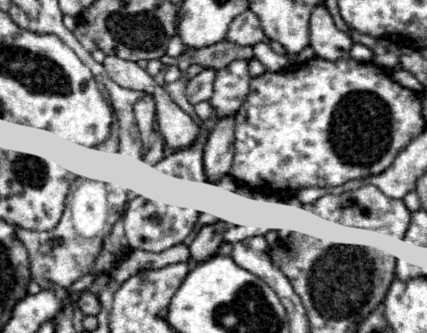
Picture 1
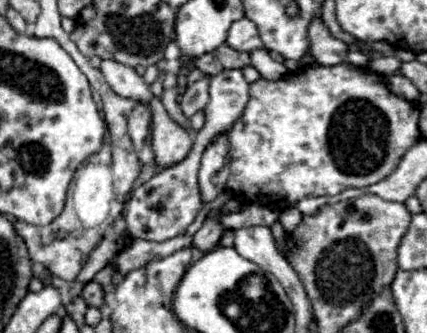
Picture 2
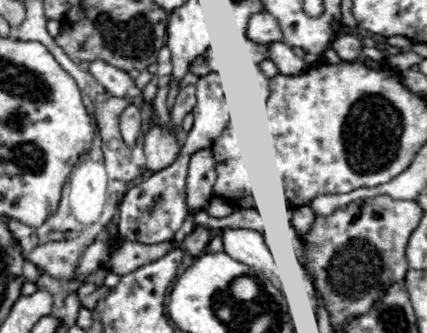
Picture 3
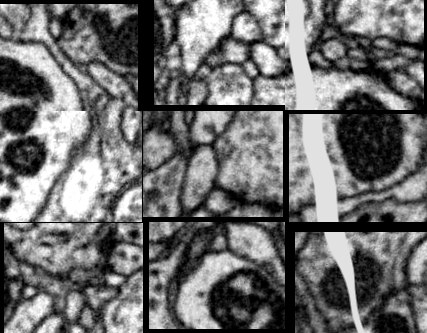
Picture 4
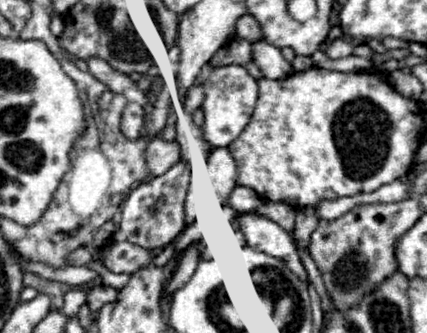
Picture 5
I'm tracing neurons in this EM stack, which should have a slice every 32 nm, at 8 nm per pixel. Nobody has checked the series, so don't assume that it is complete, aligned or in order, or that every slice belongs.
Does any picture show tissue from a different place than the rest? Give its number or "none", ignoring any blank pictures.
none

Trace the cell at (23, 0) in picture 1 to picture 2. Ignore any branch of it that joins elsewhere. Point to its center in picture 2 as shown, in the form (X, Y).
(29, 8)

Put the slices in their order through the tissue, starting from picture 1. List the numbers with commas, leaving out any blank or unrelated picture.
1, 2, 3, 4, 5

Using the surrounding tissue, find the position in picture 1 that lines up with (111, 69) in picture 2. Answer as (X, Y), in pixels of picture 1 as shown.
(113, 63)

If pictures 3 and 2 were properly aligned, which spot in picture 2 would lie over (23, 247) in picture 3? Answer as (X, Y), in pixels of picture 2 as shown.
(27, 246)

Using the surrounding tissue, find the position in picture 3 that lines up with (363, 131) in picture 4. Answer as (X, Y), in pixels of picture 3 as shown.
(365, 127)

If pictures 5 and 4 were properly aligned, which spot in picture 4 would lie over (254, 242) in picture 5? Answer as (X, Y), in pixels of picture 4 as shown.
(235, 246)

